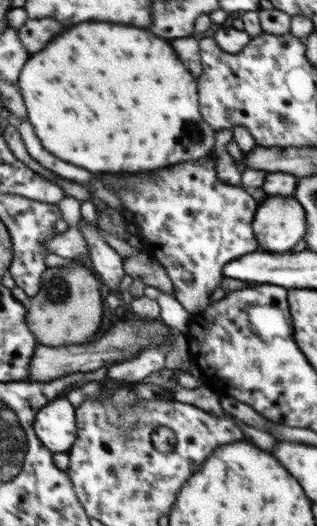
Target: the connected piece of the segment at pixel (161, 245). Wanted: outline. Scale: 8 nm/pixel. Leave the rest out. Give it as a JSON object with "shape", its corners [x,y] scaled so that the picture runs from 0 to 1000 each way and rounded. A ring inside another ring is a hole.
{"shape":[[[672,293],[543,314],[536,321],[505,321],[479,333],[416,337],[416,348],[391,356],[360,356],[353,344],[325,350],[379,376],[401,418],[423,424],[438,437],[448,485],[476,500],[517,506],[552,548],[555,568],[599,597],[637,593],[666,578],[662,561],[694,544],[707,504],[776,481],[814,477],[795,422],[817,386],[795,376],[789,361],[694,344]]]}

